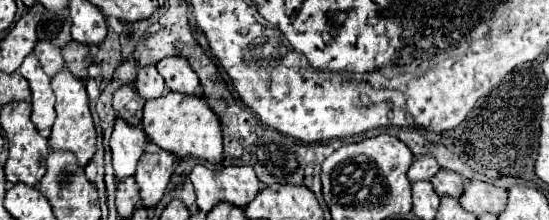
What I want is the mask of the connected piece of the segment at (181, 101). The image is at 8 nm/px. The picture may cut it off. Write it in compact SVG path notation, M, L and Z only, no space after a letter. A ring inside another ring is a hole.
M167 91L157 99L149 99L143 109L141 127L151 141L155 141L159 147L167 151L173 151L177 157L193 155L193 157L203 157L211 163L217 163L221 159L223 153L221 121L209 107L207 97Z

